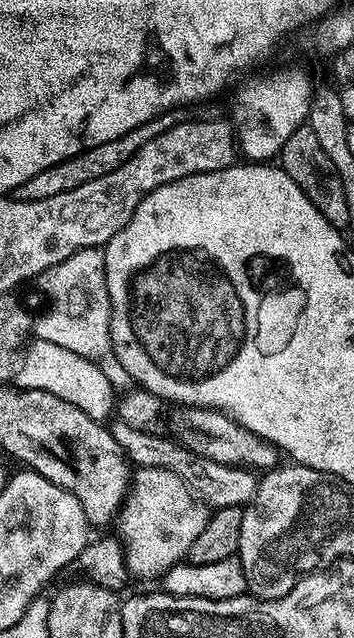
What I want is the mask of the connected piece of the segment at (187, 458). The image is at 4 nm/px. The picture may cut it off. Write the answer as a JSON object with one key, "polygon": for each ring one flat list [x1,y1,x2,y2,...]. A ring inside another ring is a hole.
{"polygon":[[114,419,111,424,111,431,115,442,124,450,125,455,137,468,158,468,161,471,170,471,189,488,194,497,201,504,210,509,226,508,235,506,240,508,253,501,257,492,258,479,256,473,247,468,235,464,220,464,211,462,202,456,196,456,178,444,175,440,166,436,151,436,150,431,127,426,127,422]]}

